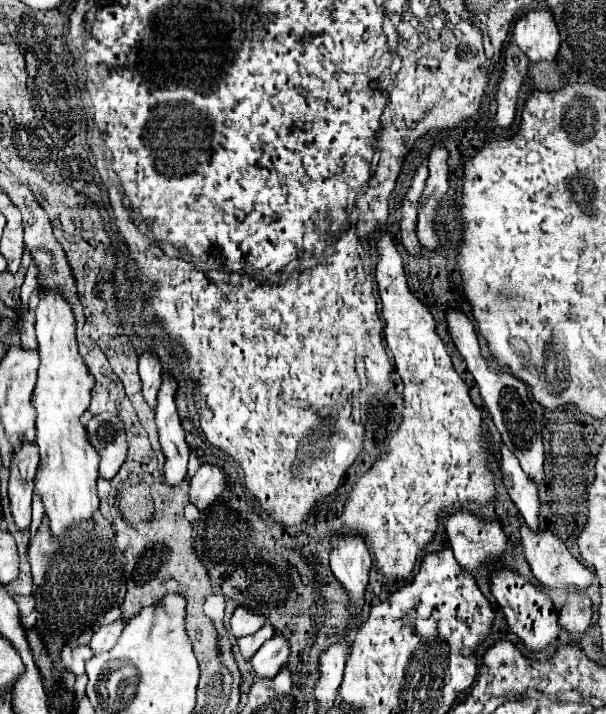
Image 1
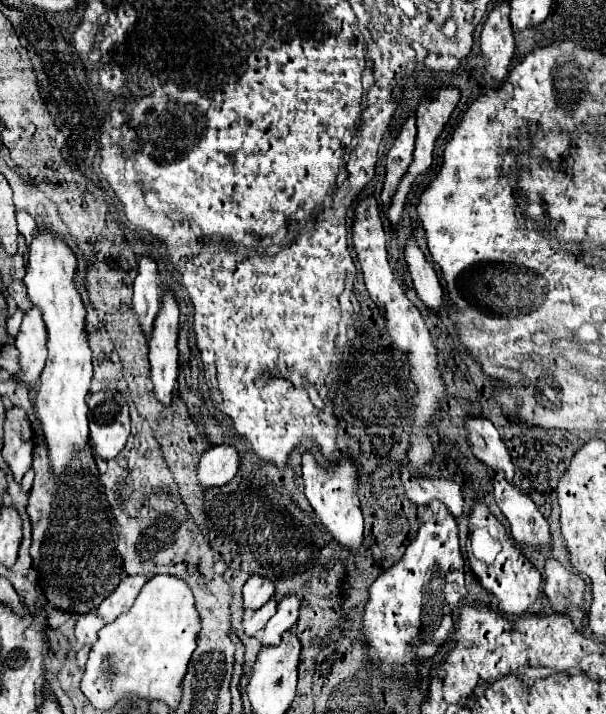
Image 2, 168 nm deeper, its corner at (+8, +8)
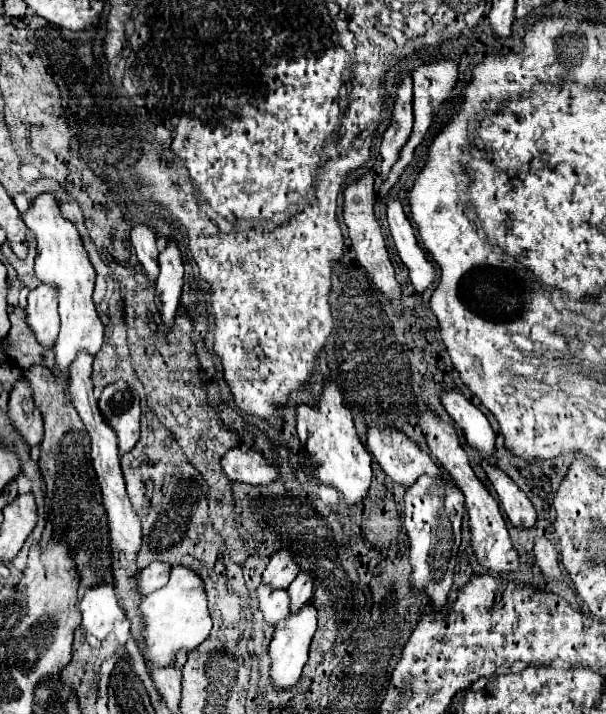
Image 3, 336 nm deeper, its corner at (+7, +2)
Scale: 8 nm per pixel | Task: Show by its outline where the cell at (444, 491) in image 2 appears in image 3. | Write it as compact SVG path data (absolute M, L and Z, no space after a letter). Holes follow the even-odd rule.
M366 426L366 446L374 454L380 468L398 484L412 486L422 474L428 474L432 478L442 476L442 470L434 464L434 460L418 448L416 442L412 442L404 432L396 428L378 428L378 426Z

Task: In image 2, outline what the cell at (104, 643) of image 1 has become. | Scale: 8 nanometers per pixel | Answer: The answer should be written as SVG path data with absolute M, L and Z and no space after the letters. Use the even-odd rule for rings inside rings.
M127 576L127 578L123 578L121 584L117 586L117 590L109 598L105 598L101 602L101 606L97 608L99 618L103 618L105 624L111 624L117 616L127 612L133 606L133 602L135 602L135 598L141 592L145 582L147 580L141 578L141 576Z

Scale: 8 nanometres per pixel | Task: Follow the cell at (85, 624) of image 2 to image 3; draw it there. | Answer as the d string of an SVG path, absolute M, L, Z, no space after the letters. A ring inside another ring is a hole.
M110 584L90 586L80 602L80 612L84 630L94 634L98 640L104 640L114 626L126 618Z

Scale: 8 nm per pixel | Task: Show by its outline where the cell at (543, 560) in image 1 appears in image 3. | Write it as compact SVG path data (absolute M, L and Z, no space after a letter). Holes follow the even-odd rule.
M486 458L480 464L490 480L490 484L494 486L500 504L506 512L506 516L510 518L510 522L516 528L530 528L536 524L536 510L532 506L532 502L526 498L526 494L516 486L516 482L502 470L498 470L494 464L490 464Z

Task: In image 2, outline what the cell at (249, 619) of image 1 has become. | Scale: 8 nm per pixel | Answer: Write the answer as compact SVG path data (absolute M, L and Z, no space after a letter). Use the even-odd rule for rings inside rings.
M251 576L241 592L241 608L243 610L259 610L265 602L271 600L275 588L269 580L261 580L261 576Z

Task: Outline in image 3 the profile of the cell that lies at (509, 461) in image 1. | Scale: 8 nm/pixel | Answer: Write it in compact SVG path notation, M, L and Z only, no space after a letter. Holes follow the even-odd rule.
M448 390L440 394L440 402L444 410L450 414L450 418L466 430L466 440L472 448L480 450L482 454L490 456L494 452L494 432L480 408L476 408L470 400L466 400L458 390Z

